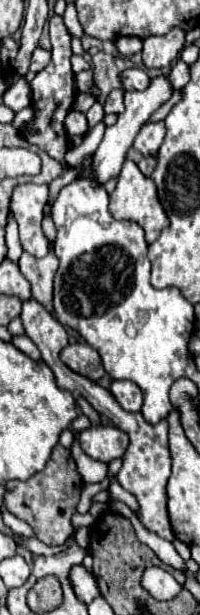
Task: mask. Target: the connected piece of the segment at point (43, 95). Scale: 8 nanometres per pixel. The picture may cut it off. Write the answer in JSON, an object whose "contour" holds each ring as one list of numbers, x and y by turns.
{"contour":[[53,16,49,20,49,34,51,34,51,44,53,44,53,50,51,50,53,58,51,58,49,66,45,70,41,70,39,74,35,74,35,78,29,82,33,120,29,122,29,128,21,130,21,134,29,144,39,146,59,164,67,164,65,152,69,150,69,138,67,138,63,120,73,110,75,90,73,90,73,70,71,70,71,62,69,62,69,58,73,54,71,52,71,36,69,36,69,30,65,28,61,16]]}

